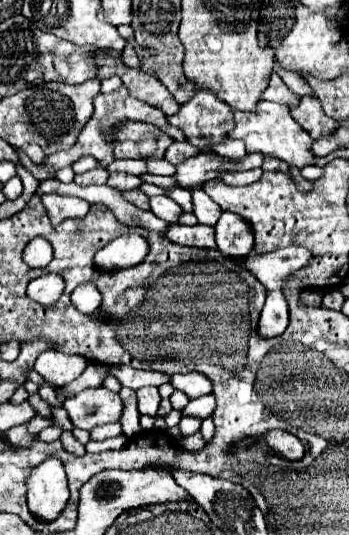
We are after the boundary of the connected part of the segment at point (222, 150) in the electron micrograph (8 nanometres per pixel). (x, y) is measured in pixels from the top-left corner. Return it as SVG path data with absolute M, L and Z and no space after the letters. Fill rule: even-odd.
M227 138L227 140L219 142L219 144L209 144L209 148L215 154L221 154L221 156L227 156L227 158L233 158L233 160L237 160L237 158L243 156L243 144L241 144L241 140Z

